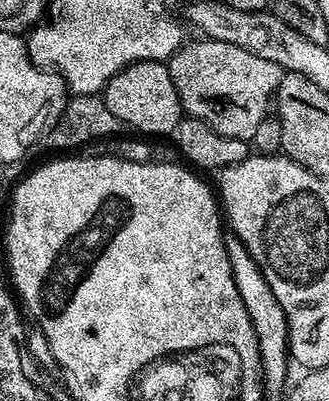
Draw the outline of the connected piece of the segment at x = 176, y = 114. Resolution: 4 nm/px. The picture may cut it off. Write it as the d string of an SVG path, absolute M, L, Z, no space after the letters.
M134 62L132 66L127 66L108 80L101 97L109 112L113 112L113 116L117 116L117 120L121 120L124 127L132 126L135 129L132 131L143 136L169 136L185 116L183 105L177 96L177 88L173 88L173 76L161 62Z

